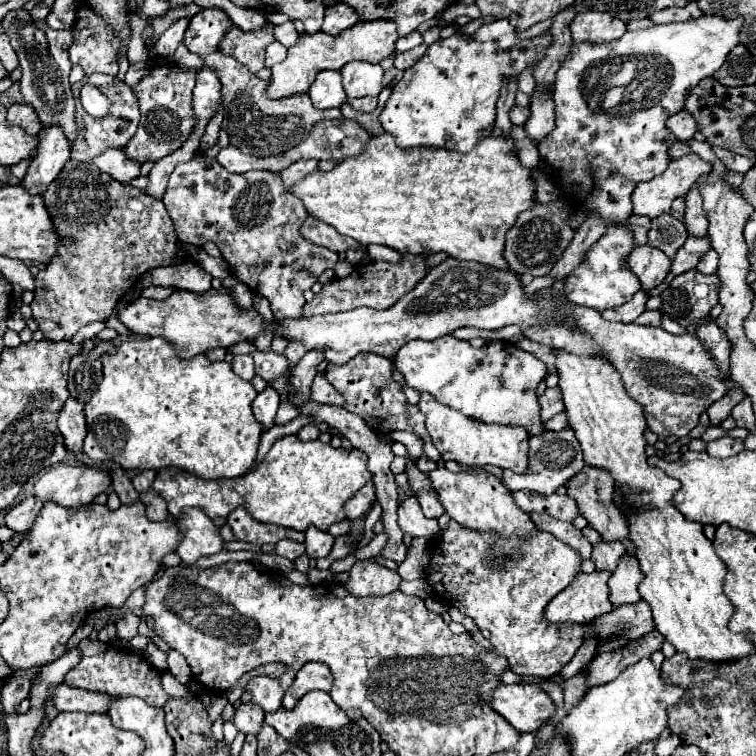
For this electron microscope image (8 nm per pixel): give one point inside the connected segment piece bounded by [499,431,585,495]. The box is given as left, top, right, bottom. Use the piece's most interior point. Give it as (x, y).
(555, 455)

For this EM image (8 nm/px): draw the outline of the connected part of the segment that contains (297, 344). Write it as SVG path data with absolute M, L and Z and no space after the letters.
M287 339L287 349L285 349L285 357L289 359L289 367L295 365L295 361L299 361L305 353L305 345L303 341L297 339Z

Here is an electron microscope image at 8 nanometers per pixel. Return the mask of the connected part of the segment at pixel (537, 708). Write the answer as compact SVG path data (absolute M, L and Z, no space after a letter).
M497 685L493 689L491 709L505 717L519 733L535 733L545 719L555 713L553 699L535 685Z

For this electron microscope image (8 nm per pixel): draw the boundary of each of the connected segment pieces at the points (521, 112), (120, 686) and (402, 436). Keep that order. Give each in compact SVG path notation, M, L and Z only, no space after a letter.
M513 107L509 117L511 117L513 125L525 125L525 121L529 119L529 109L527 107Z
M83 639L79 643L79 653L81 661L65 675L67 685L87 691L101 691L107 695L121 695L121 697L135 695L155 707L165 707L165 703L169 701L169 695L163 691L161 685L161 673L145 657L131 651L125 653L117 649L105 649L101 641L93 639Z
M393 431L391 433L393 441L401 441L405 447L407 447L407 459L419 459L421 453L423 453L423 441L413 435L413 433L407 433L407 431Z

